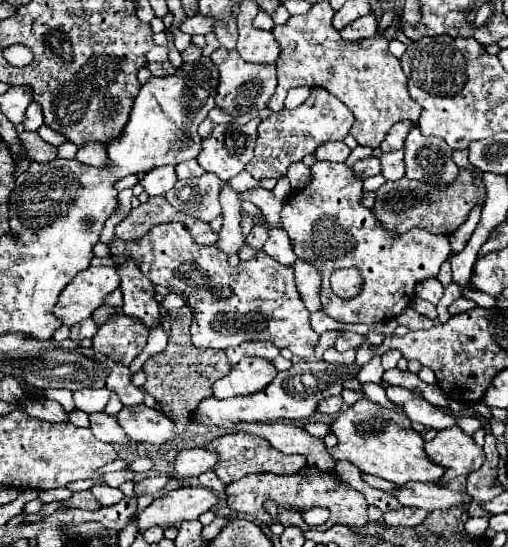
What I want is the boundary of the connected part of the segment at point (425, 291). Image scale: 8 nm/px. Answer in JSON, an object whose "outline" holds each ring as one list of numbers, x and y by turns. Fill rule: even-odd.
{"outline":[[437,279,421,281,421,283,417,283,417,287,415,287,415,295,417,295,419,299,425,299,425,301,437,305,439,299,443,297,443,285,441,285]]}

